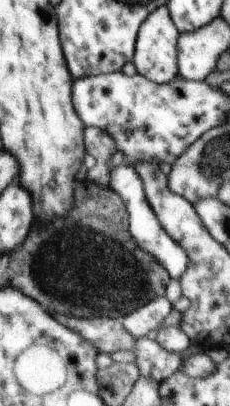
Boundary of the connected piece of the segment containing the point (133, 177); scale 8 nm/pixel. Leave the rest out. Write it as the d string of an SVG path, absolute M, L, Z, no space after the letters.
M121 164L114 170L110 171L110 188L123 200L128 213L128 226L131 237L134 242L143 248L148 254L151 254L164 270L170 275L170 279L180 280L182 275L189 269L190 263L186 251L167 235L167 232L161 227L161 224L155 217L155 212L148 204L144 185L139 174L133 167Z

